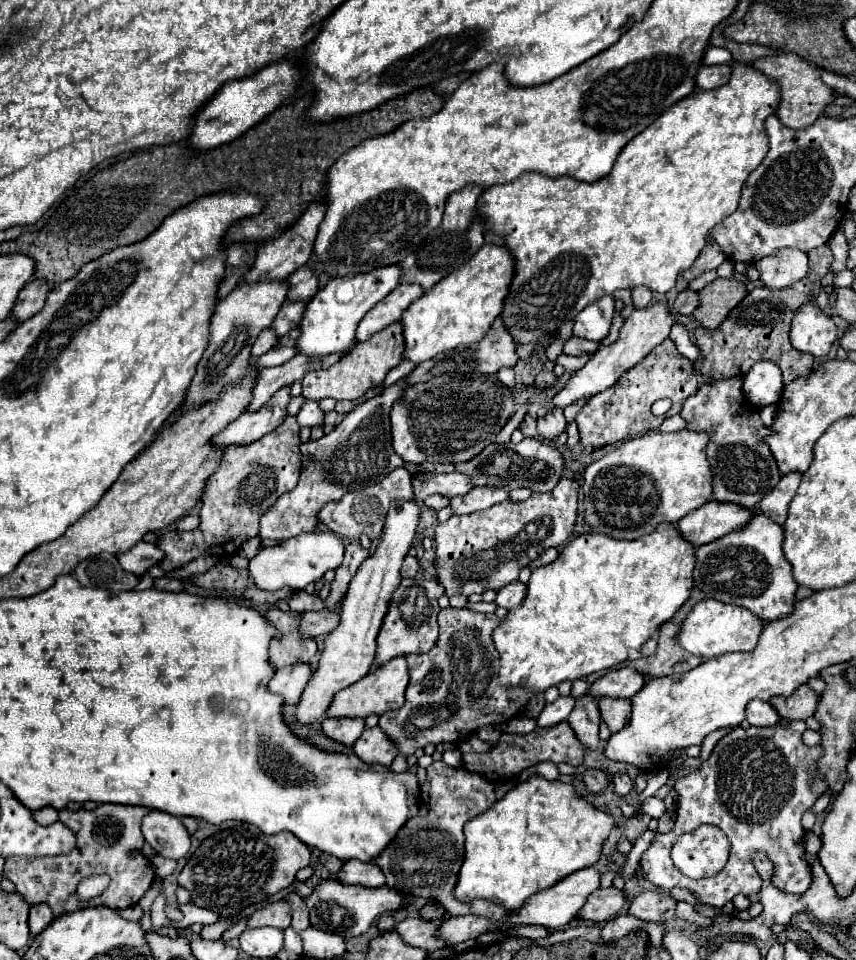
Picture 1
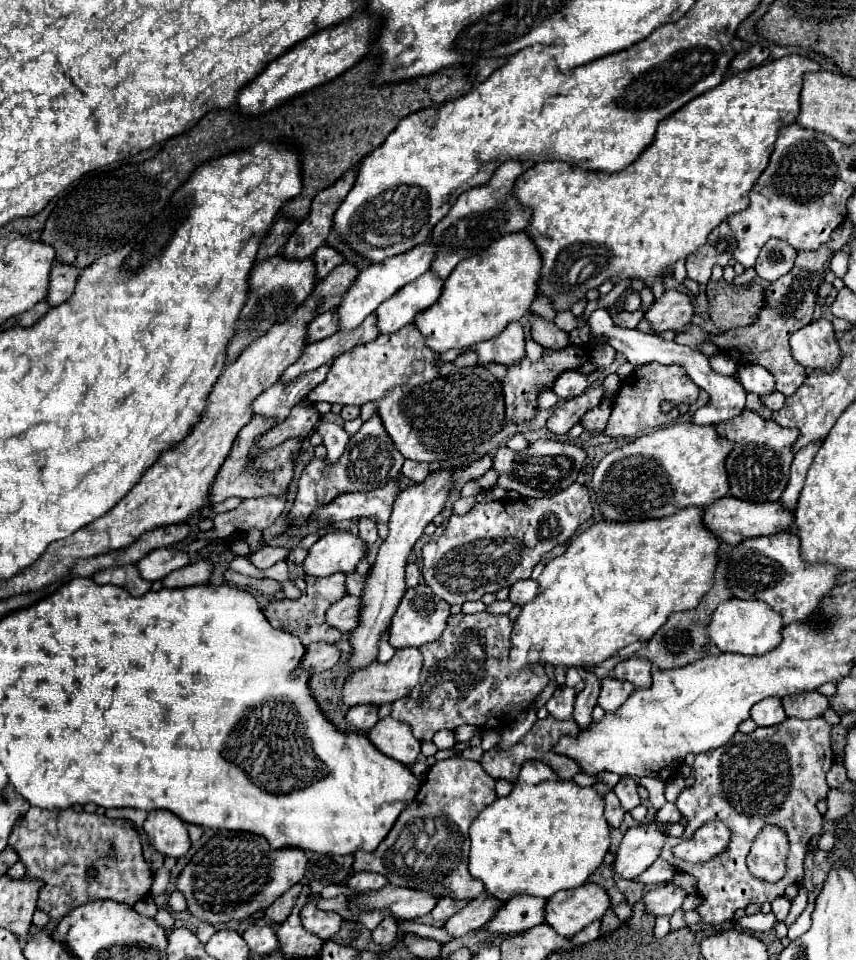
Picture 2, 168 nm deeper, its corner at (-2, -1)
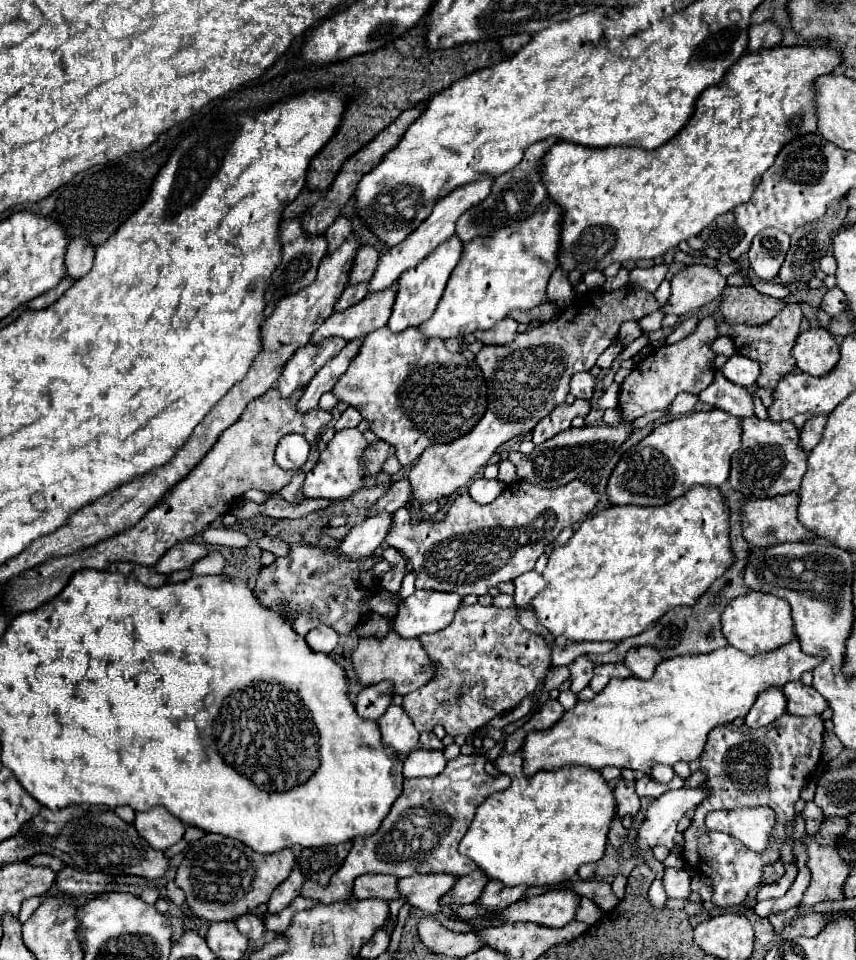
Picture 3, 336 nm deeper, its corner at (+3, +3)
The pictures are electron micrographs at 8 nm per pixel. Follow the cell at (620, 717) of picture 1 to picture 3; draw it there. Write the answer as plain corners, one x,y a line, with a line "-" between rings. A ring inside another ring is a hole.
617,662
617,664
601,664
601,666
595,666
595,674
591,678
589,688
595,694
599,694
609,684
611,678
629,678
629,676
631,676
629,668
625,664
621,664
621,662

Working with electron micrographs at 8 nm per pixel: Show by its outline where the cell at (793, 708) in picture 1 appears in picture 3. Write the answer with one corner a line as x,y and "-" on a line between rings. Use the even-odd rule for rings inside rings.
789,682
783,688
787,698
787,712
795,716
811,716
821,714
827,708
827,702
819,696
813,686
805,686
803,682

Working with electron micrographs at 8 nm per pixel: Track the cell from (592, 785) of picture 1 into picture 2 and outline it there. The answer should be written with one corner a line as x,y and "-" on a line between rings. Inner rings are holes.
608,792
604,796
606,800
606,820
612,828
620,828
622,820
624,820
624,810
620,808
620,800
614,796
614,792

